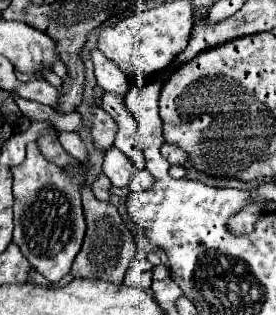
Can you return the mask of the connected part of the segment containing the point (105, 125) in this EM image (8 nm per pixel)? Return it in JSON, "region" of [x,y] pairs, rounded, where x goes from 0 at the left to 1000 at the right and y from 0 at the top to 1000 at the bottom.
{"region":[[[333,343],[333,438],[348,470],[391,476],[413,457],[420,413],[420,387],[391,375],[391,362],[370,343]]]}

